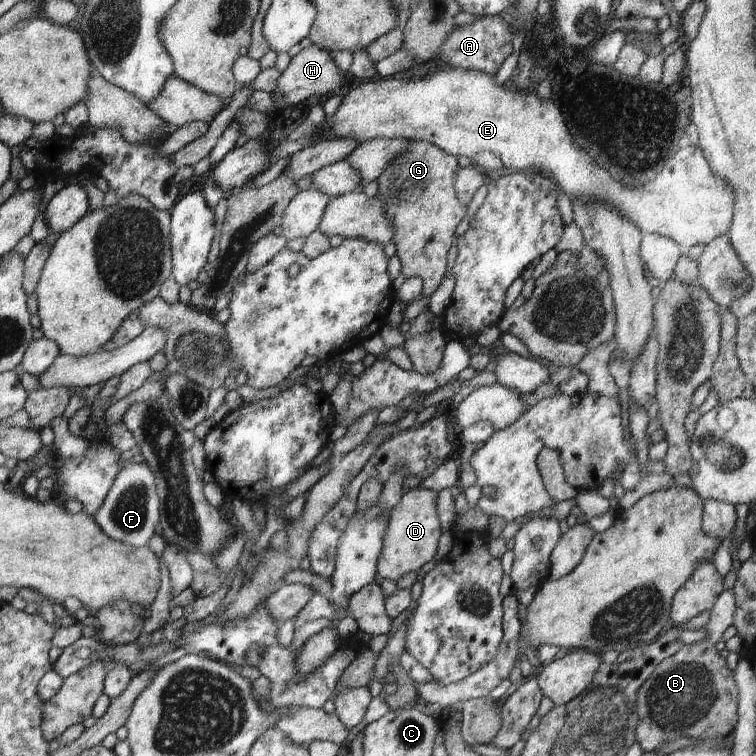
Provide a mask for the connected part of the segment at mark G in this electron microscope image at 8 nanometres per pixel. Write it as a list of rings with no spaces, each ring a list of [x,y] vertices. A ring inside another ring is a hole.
[[[417,139],[410,141],[410,148],[396,156],[376,178],[377,195],[384,203],[386,218],[394,226],[392,242],[402,262],[400,273],[406,278],[420,278],[423,296],[432,296],[440,286],[455,248],[456,226],[466,215],[467,206],[460,204],[454,188],[458,169],[455,156]]]

